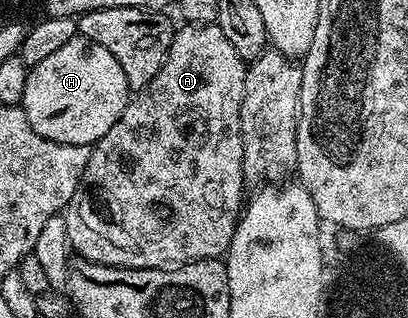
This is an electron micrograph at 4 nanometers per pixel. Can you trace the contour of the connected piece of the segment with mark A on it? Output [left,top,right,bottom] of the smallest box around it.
[64,23,247,268]

